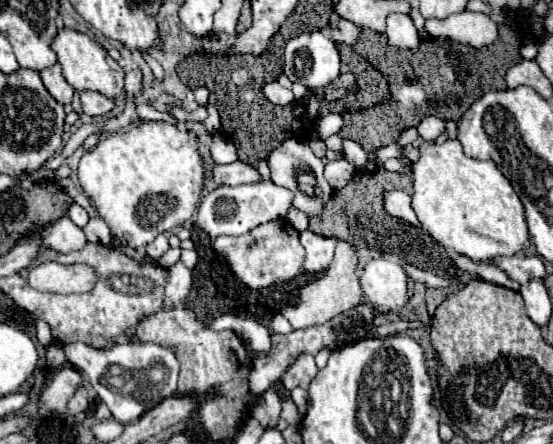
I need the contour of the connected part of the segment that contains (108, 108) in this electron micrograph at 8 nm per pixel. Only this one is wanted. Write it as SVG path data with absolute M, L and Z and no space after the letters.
M92 91L80 93L80 101L82 101L84 113L90 117L104 117L106 113L112 113L116 107L114 101L110 101L108 97L102 97L100 93L92 93Z

